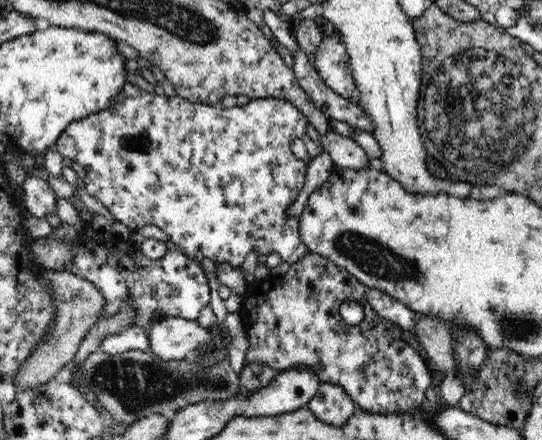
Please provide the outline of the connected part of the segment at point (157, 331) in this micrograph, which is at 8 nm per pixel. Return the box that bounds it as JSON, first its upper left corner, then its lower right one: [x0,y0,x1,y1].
[148,314,211,360]

